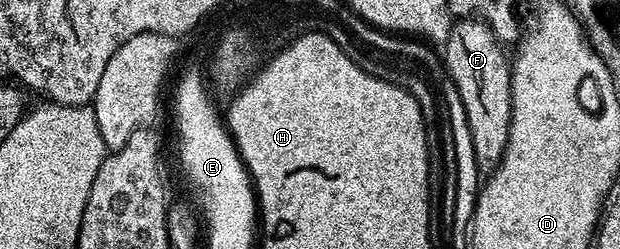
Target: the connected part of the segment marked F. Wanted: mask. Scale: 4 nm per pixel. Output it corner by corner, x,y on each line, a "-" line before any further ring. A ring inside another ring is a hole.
459,18
452,23
443,48
443,60
447,63
446,75
457,86
461,102
465,106
465,119
469,122
469,134
473,134
473,154
477,158
480,173
490,174
499,167
505,154
511,121
511,66
504,45
495,37
495,29
478,18

